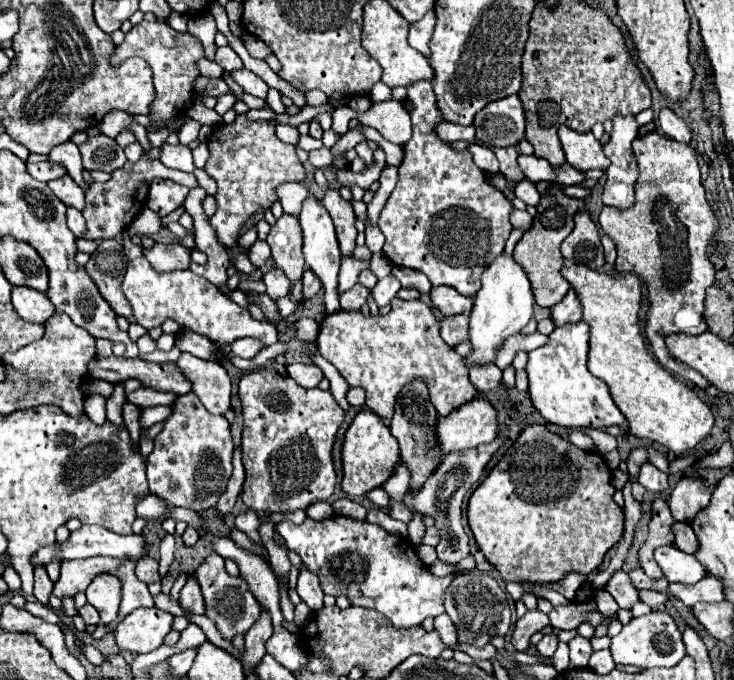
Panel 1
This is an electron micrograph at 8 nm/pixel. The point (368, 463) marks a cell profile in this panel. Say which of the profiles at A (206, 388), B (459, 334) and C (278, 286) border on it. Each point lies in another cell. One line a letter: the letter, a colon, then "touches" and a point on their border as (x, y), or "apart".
A: apart
B: apart
C: apart

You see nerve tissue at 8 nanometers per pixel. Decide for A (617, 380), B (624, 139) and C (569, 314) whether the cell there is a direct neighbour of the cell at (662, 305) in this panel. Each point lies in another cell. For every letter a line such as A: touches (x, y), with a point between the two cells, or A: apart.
A: touches (658, 361)
B: touches (634, 183)
C: apart

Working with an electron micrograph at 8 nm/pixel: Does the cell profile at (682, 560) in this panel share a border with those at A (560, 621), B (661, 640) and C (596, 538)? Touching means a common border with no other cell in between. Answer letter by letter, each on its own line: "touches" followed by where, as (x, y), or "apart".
A: apart
B: apart
C: apart

